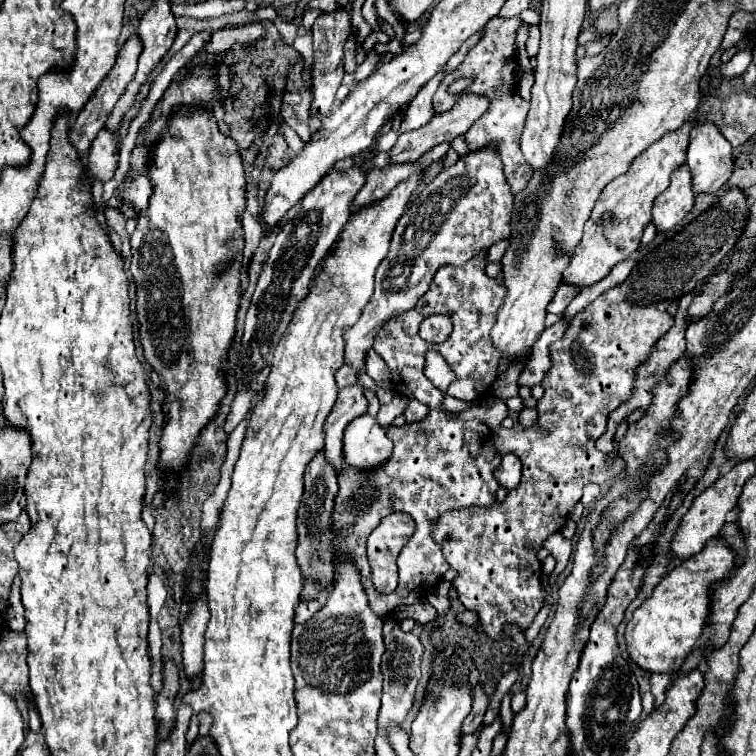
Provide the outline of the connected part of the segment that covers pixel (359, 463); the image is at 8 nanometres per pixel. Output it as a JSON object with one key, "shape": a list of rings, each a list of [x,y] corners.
{"shape":[[[364,413],[344,429],[344,461],[352,467],[374,469],[392,453],[392,441],[376,417]]]}

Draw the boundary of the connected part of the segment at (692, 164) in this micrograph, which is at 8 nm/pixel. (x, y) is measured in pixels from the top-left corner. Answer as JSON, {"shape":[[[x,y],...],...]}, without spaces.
{"shape":[[[702,121],[692,127],[686,157],[696,195],[718,193],[734,169],[732,145],[724,139],[716,125],[712,125],[712,121]]]}

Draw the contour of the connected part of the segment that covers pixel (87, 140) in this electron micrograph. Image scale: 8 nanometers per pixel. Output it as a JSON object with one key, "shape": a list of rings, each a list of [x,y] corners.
{"shape":[[[132,35],[132,37],[126,41],[126,45],[122,47],[122,51],[118,53],[116,65],[114,65],[114,67],[110,69],[110,73],[104,77],[104,81],[102,81],[100,87],[94,91],[94,95],[90,97],[90,101],[82,107],[82,111],[76,115],[76,119],[74,119],[74,123],[72,123],[72,129],[70,129],[70,141],[72,141],[72,145],[78,149],[78,153],[80,153],[82,159],[84,159],[86,149],[90,147],[92,139],[98,135],[100,129],[104,129],[104,123],[106,123],[106,119],[110,117],[110,113],[112,113],[116,101],[118,101],[120,95],[124,93],[126,85],[132,81],[132,77],[134,77],[134,73],[136,73],[140,49],[142,49],[142,43],[140,43],[138,35]]]}

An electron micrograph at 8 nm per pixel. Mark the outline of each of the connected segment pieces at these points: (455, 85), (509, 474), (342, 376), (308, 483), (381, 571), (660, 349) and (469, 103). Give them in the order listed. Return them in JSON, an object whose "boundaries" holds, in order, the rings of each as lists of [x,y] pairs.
{"boundaries":[[[[464,77],[464,79],[456,79],[456,81],[452,81],[452,85],[448,87],[448,93],[454,93],[454,97],[460,97],[460,95],[464,95],[466,93],[466,89],[468,89],[468,85],[472,83],[472,77]]],[[[508,453],[502,457],[500,467],[496,469],[496,479],[500,485],[504,485],[506,489],[514,489],[520,483],[520,471],[522,471],[522,463],[516,455]]],[[[344,365],[340,367],[340,371],[336,373],[336,385],[338,389],[344,389],[344,387],[350,387],[356,383],[356,371],[350,367],[350,365]]],[[[324,449],[312,457],[308,463],[306,475],[304,475],[304,497],[298,509],[298,547],[296,547],[296,557],[302,573],[306,577],[320,579],[326,587],[332,585],[332,509],[334,509],[334,497],[338,493],[338,473],[324,461]]],[[[392,513],[368,537],[368,561],[372,567],[374,587],[380,593],[394,591],[398,585],[396,559],[408,543],[416,523],[408,513]]],[[[686,295],[686,297],[682,297],[680,299],[680,307],[678,307],[678,313],[676,313],[676,323],[672,325],[672,329],[654,345],[654,349],[652,349],[652,353],[646,357],[646,361],[642,363],[642,365],[638,365],[638,369],[636,369],[636,385],[634,385],[634,391],[632,391],[632,397],[622,405],[622,407],[618,407],[616,411],[612,411],[610,413],[610,419],[608,419],[608,431],[606,431],[606,435],[598,441],[598,447],[602,449],[602,451],[612,451],[614,449],[614,445],[612,445],[612,435],[616,433],[616,427],[618,427],[618,423],[624,419],[624,417],[628,417],[632,411],[636,411],[636,409],[640,409],[640,407],[648,407],[648,403],[650,403],[650,393],[652,393],[652,385],[666,373],[666,369],[670,369],[670,365],[678,359],[678,357],[682,357],[684,355],[684,349],[686,349],[686,341],[684,341],[684,333],[686,333],[686,323],[684,323],[684,317],[686,317],[686,309],[688,309],[688,305],[690,305],[690,301],[694,299],[694,295]]],[[[464,95],[458,99],[458,103],[446,111],[446,113],[436,113],[426,125],[422,125],[420,129],[408,131],[408,133],[400,133],[396,145],[390,149],[390,163],[412,163],[418,157],[422,157],[426,151],[430,151],[432,147],[444,143],[444,141],[452,141],[458,135],[464,135],[472,123],[488,109],[488,97],[480,97],[480,95]]]]}

